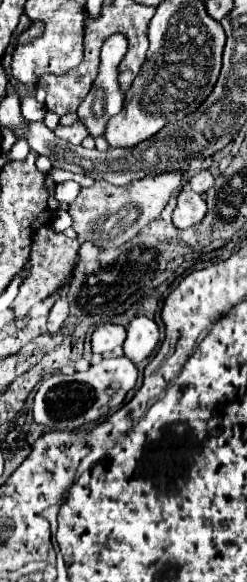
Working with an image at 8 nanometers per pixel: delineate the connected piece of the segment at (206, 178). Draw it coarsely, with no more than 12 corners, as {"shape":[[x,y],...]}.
{"shape":[[201,171],[191,177],[189,187],[205,195],[213,187],[213,175]]}

